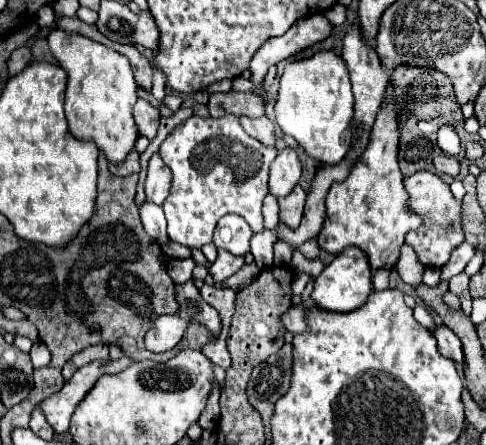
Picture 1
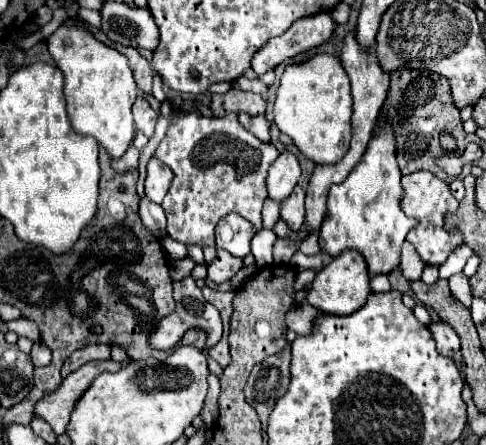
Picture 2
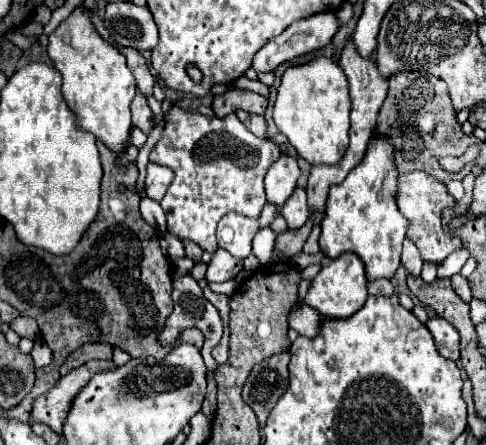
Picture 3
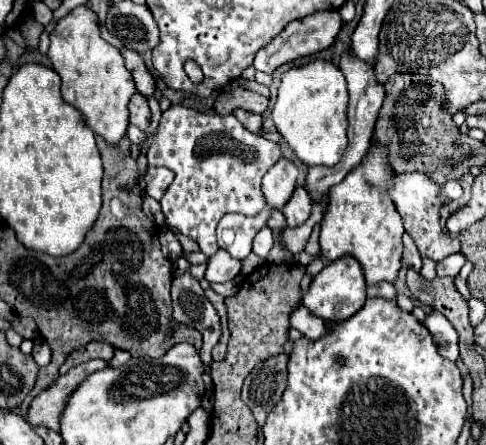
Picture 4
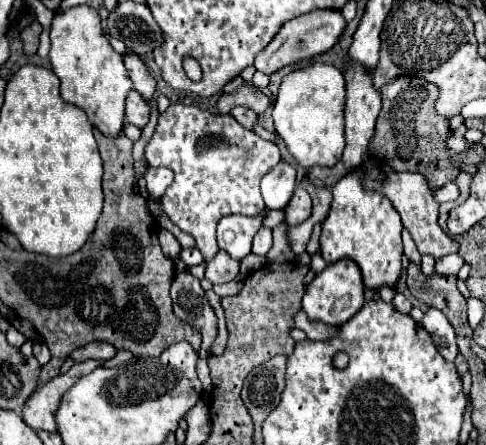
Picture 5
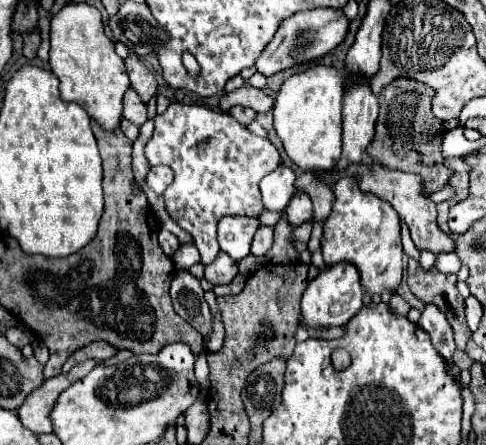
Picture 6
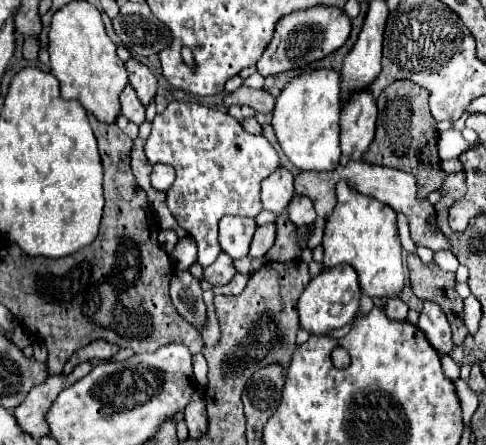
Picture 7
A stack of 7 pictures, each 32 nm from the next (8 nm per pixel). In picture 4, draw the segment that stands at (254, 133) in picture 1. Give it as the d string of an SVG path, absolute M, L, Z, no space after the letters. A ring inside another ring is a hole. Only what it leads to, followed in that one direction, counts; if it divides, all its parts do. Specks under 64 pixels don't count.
M236 110L234 116L250 130L250 132L256 132L260 134L264 128L262 128L262 116L258 114L252 114L252 112L246 112L246 110Z

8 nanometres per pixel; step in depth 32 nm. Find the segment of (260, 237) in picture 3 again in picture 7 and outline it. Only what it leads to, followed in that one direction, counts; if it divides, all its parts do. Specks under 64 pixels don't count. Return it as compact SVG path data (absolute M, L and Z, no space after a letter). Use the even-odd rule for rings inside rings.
M274 224L258 226L248 256L252 256L252 258L262 258L262 256L272 248L272 244L274 244L274 236L276 236L276 226L274 226Z

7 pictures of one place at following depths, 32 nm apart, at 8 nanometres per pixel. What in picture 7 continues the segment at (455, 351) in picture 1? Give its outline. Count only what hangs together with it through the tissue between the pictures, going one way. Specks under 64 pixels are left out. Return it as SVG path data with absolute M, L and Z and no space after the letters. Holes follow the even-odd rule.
M424 302L424 310L420 314L418 320L418 328L428 336L430 344L442 352L442 354L450 354L454 348L452 342L452 330L450 324L442 312L442 308L434 302Z

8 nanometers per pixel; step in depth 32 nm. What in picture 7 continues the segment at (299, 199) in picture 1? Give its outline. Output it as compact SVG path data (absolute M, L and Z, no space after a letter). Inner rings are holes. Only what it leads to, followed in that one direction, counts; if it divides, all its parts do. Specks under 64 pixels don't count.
M294 196L292 202L288 204L288 216L290 216L290 222L298 228L312 224L316 220L312 200L308 196Z

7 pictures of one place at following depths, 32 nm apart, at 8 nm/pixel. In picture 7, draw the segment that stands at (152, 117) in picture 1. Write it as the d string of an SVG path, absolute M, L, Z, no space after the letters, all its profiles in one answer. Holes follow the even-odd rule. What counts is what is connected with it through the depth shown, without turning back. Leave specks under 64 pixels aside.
M128 84L128 88L124 88L122 96L120 96L120 106L122 106L122 114L134 122L134 124L142 124L146 120L146 108L142 106L142 102L138 100L134 88Z

